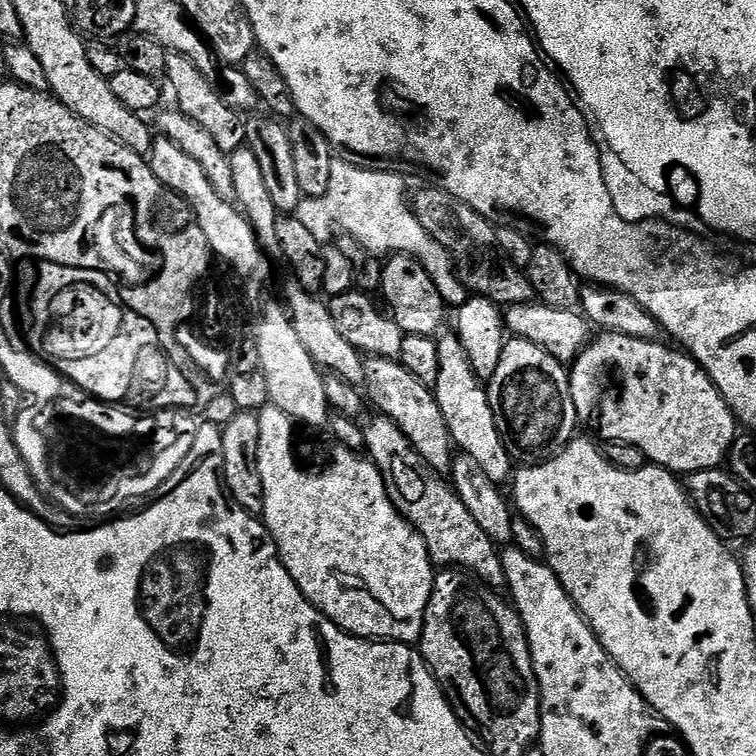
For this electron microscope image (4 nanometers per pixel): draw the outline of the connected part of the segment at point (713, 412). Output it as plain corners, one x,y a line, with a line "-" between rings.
604,332
600,334
597,340
595,337
570,368
570,390
574,398
576,419
581,425
589,424
601,436
601,441
630,442
630,446
638,446
638,450
642,450
642,454
646,454
649,462
655,467
667,468
669,472
687,474
690,472
701,472
707,468
719,468
727,461
728,451
731,450
732,443
736,441
738,435
736,415
732,412
732,407
722,398
716,383
708,377
706,369
700,367
698,361
693,360
691,356
683,351
677,350
675,347
672,348
667,348
664,342
630,338
626,334
618,334
617,332

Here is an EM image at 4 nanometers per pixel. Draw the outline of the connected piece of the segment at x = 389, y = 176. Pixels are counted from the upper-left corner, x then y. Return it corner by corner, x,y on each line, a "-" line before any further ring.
334,159
330,186
325,194
328,197
328,212
295,212
298,222
302,222
302,226
306,226
306,230
310,230
310,234
314,234
314,238
318,238
322,245
327,245
340,233
353,236
355,240
362,242
366,251
377,258
397,254
412,256
428,271
430,278
434,278
434,286
438,286
445,305
465,304
470,293
456,271
452,255
442,246
438,246
438,242
434,242
434,238
426,234
422,222
418,222
410,203
410,192
408,196
407,190
404,189
403,178
396,172
383,172
380,169
383,167
380,166
359,168
358,165
351,164
356,162
348,160

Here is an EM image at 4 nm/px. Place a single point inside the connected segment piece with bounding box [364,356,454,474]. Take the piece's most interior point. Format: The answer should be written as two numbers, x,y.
412,406

